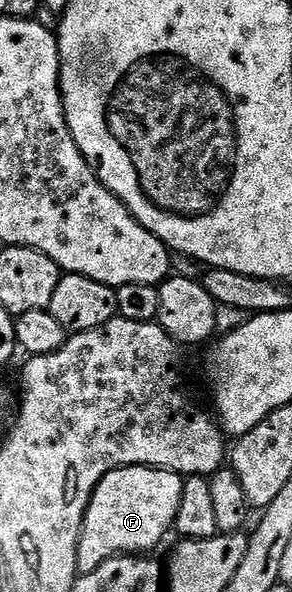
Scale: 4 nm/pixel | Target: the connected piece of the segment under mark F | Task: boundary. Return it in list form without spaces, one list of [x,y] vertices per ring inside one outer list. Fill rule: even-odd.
[[[143,464],[131,468],[117,468],[108,473],[96,486],[82,523],[82,533],[78,539],[79,573],[96,570],[113,556],[149,553],[149,548],[156,547],[166,535],[171,535],[176,510],[180,510],[183,483],[183,477],[176,472],[170,472],[166,468],[146,468]]]

